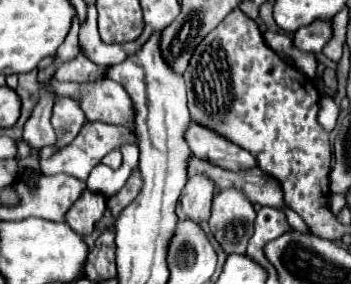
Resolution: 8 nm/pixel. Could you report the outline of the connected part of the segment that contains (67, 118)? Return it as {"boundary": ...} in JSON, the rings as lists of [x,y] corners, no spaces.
{"boundary":[[[60,99],[60,101],[56,101],[56,105],[52,109],[50,121],[52,121],[52,127],[56,131],[57,142],[54,146],[46,146],[40,150],[41,159],[49,158],[58,149],[68,145],[70,141],[74,141],[74,137],[78,135],[78,131],[86,123],[86,117],[84,117],[84,113],[82,113],[82,109],[78,107],[76,101]]]}

